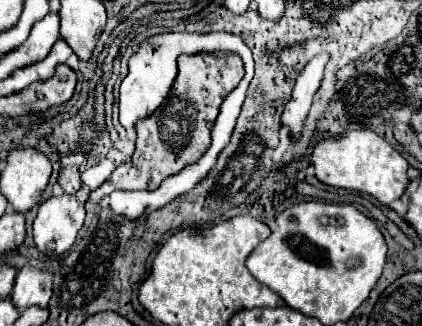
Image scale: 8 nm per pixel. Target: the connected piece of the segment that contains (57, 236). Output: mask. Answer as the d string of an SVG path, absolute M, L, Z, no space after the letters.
M72 194L50 196L34 218L34 242L44 254L64 254L84 224L84 206Z

